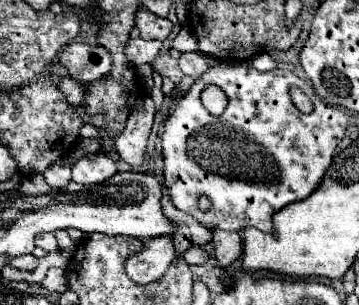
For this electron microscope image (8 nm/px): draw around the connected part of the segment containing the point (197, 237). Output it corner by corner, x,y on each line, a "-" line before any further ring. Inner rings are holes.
165,193
165,197
161,199
161,205
163,205
163,211
167,213
167,217
171,217
175,221
175,233
173,233
173,243
175,243
175,255
177,257
183,257
183,253
191,247
191,245
207,245
213,237
213,233
199,225
193,217
189,217
187,213
175,209
171,205
171,199
169,195

